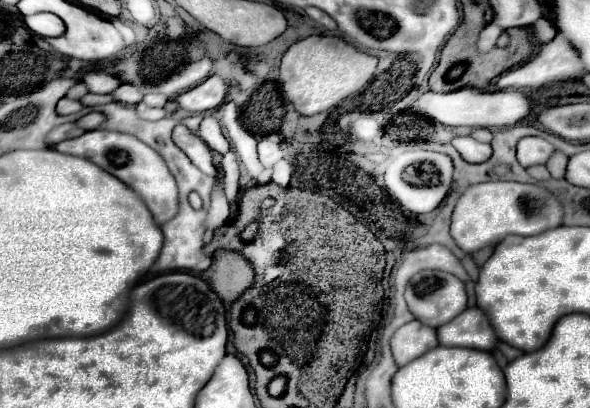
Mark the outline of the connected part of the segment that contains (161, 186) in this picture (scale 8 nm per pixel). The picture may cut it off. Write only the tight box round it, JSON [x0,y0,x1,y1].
[55,130,177,226]

